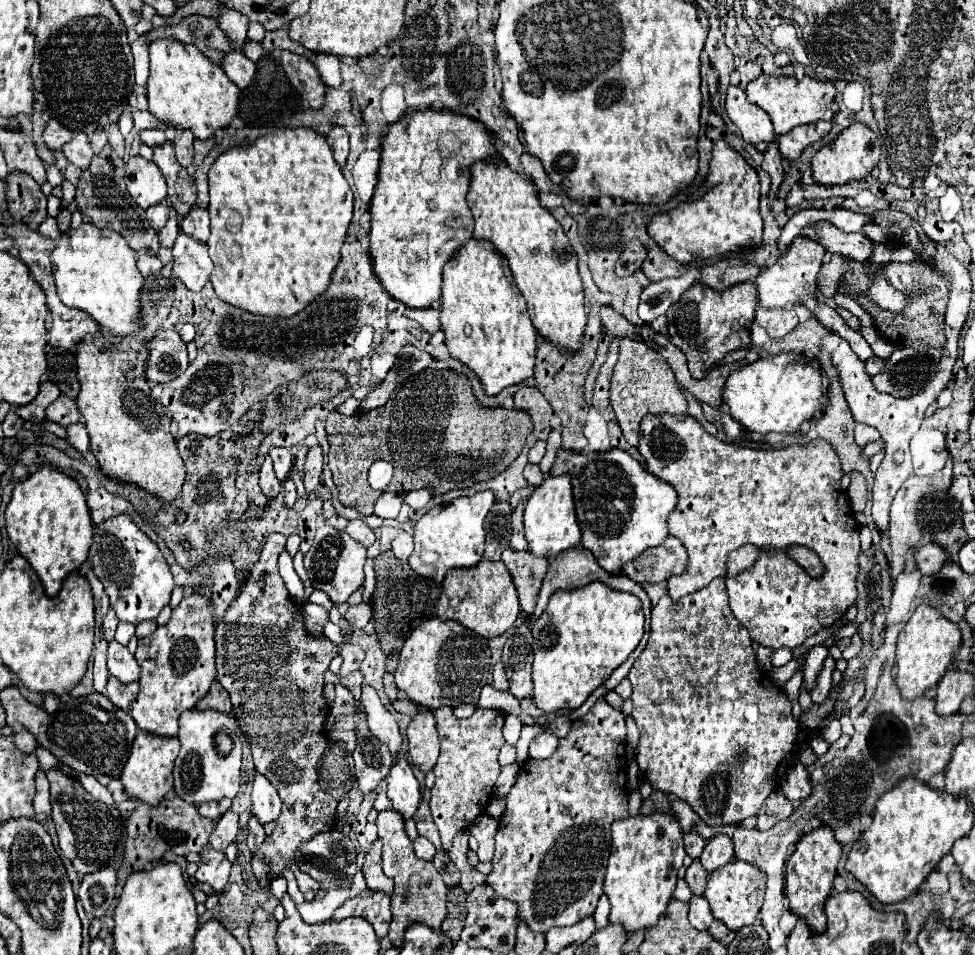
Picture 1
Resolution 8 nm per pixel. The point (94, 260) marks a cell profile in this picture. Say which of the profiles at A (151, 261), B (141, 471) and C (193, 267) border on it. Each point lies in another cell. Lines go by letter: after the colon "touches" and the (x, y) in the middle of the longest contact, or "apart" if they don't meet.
A: touches (138, 268)
B: touches (141, 314)
C: apart

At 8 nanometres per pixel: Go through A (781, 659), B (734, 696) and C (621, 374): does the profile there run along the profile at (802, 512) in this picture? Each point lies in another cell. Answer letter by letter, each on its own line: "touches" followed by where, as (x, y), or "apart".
A: touches (783, 646)
B: touches (727, 600)
C: touches (654, 415)

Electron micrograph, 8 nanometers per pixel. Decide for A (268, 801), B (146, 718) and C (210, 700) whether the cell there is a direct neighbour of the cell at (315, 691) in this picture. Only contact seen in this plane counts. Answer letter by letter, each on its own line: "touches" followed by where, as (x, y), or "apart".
A: touches (275, 790)
B: touches (215, 651)
C: touches (227, 693)

